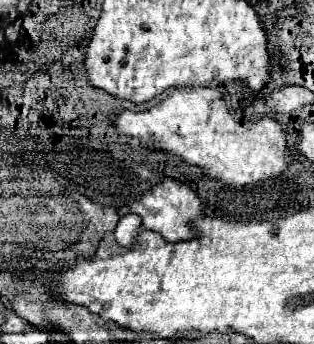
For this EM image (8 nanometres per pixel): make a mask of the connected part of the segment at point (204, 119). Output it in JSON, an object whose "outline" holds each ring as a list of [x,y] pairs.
{"outline":[[[197,87],[189,91],[175,91],[159,105],[147,111],[123,109],[109,117],[113,129],[121,135],[135,137],[147,143],[149,149],[177,155],[191,165],[199,165],[209,177],[221,179],[233,187],[251,185],[277,177],[285,171],[287,139],[283,127],[271,119],[235,119],[225,105],[219,89]]]}

